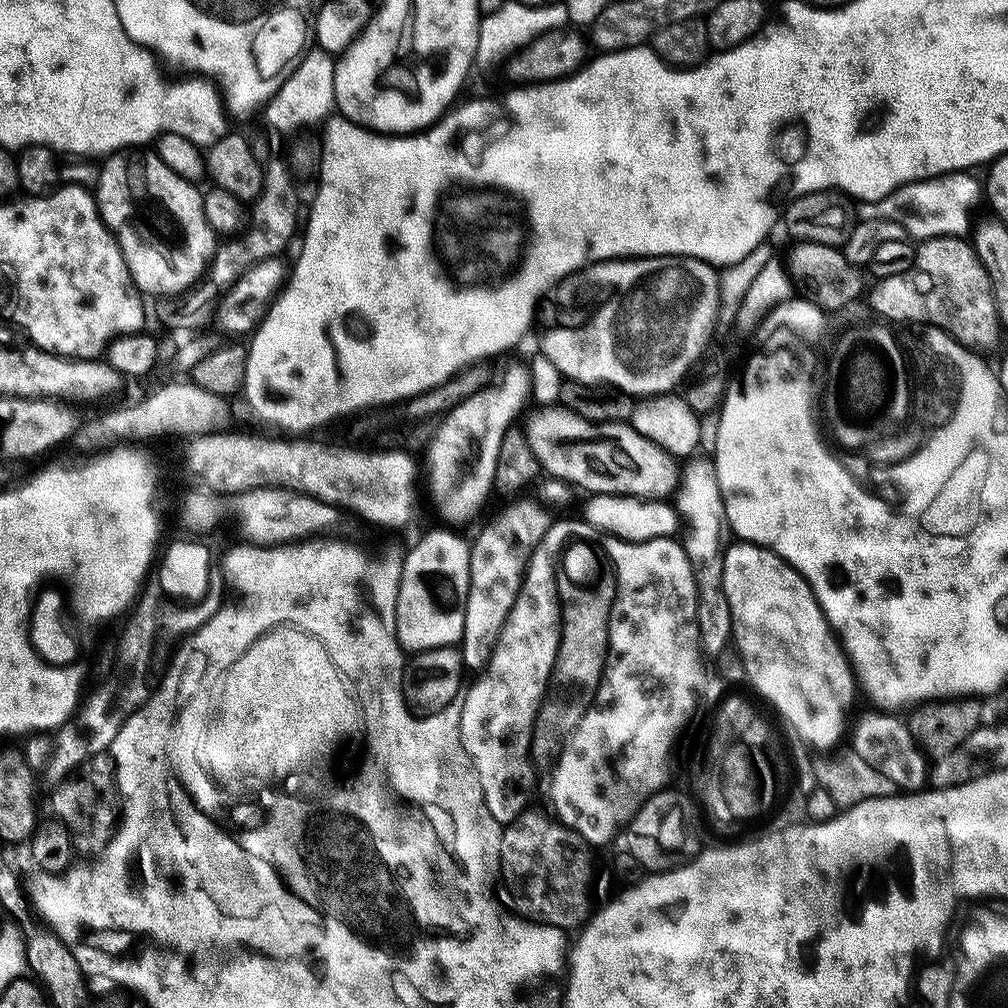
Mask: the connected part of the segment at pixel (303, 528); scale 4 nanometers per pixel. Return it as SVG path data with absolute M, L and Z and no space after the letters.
M255 488L253 492L242 492L235 497L232 512L253 544L271 546L290 544L322 534L326 528L332 528L342 516L341 509L307 496L305 492L291 492L288 488Z

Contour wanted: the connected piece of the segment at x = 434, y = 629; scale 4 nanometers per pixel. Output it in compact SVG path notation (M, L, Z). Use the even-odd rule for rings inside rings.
M439 527L426 533L408 553L403 553L398 573L396 641L412 654L459 645L464 636L472 550L469 541L456 533L459 531Z

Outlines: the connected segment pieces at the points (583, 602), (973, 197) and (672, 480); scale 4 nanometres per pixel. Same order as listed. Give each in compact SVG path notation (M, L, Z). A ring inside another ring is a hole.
M579 540L575 541L576 549L572 553L569 551L562 560L562 579L558 584L562 627L554 680L560 684L596 686L608 655L608 614L616 594L616 577L603 543L587 544Z
M971 171L948 172L929 180L910 182L895 188L881 200L865 200L859 205L860 220L889 220L898 222L909 237L923 242L936 236L967 237L972 220L972 206L982 198L982 184L972 177ZM972 220L972 221L971 221ZM968 223L969 228L968 228Z
M540 406L526 423L530 450L538 458L541 469L549 477L564 481L565 485L577 484L585 488L585 493L618 494L619 496L639 496L641 500L663 500L671 497L676 490L681 467L677 457L663 452L657 444L650 442L642 434L633 430L631 423L619 420L587 420L579 416L571 406Z

